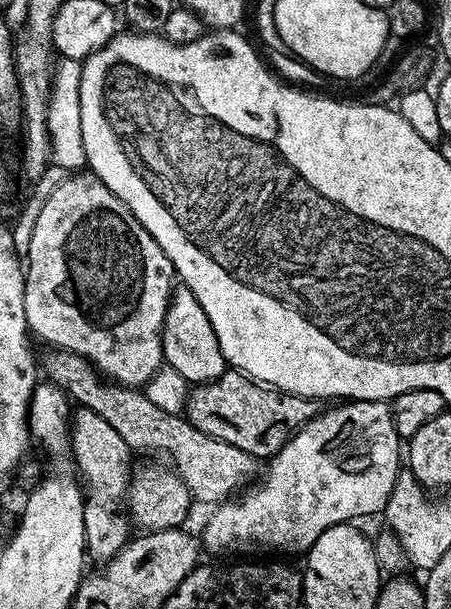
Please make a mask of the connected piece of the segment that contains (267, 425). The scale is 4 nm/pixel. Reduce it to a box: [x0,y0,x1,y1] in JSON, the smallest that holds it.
[185,368,321,460]

